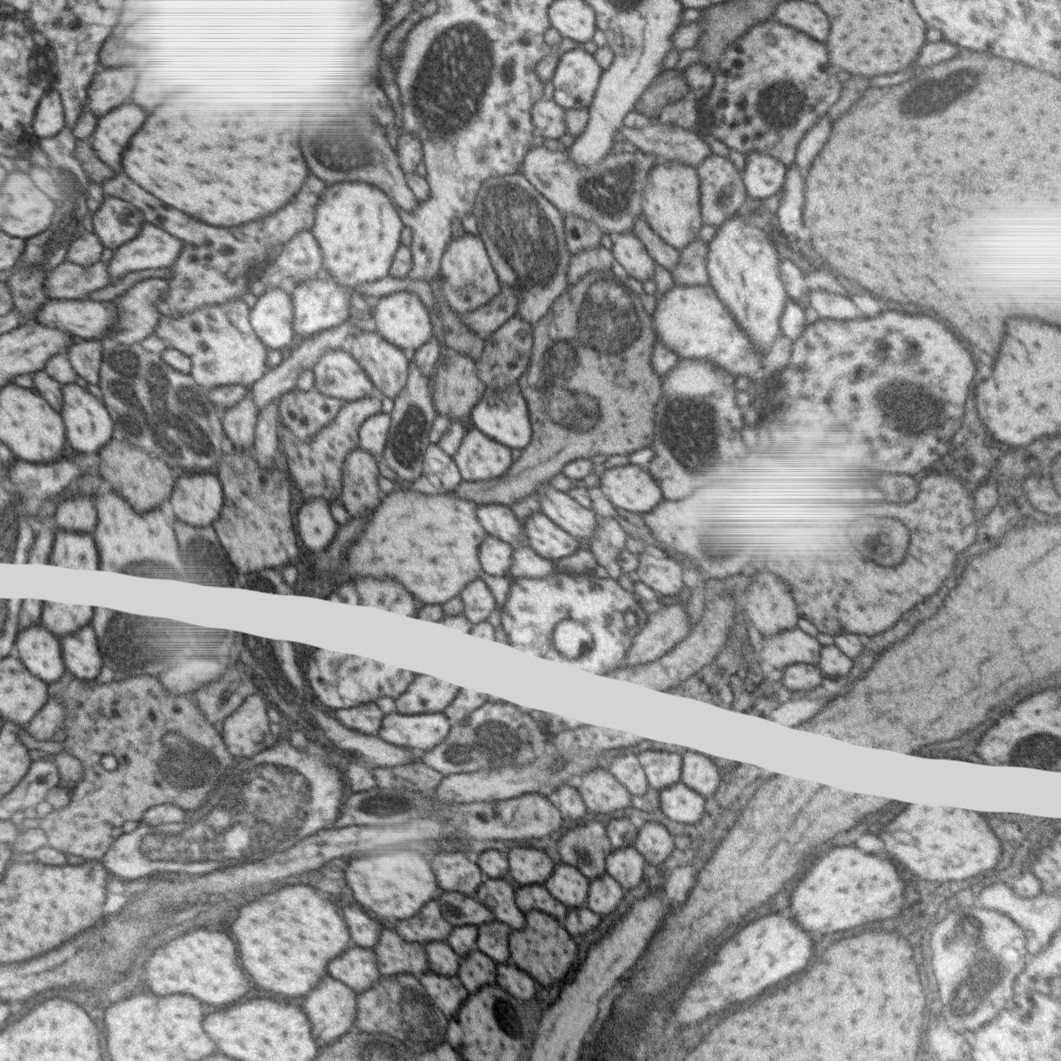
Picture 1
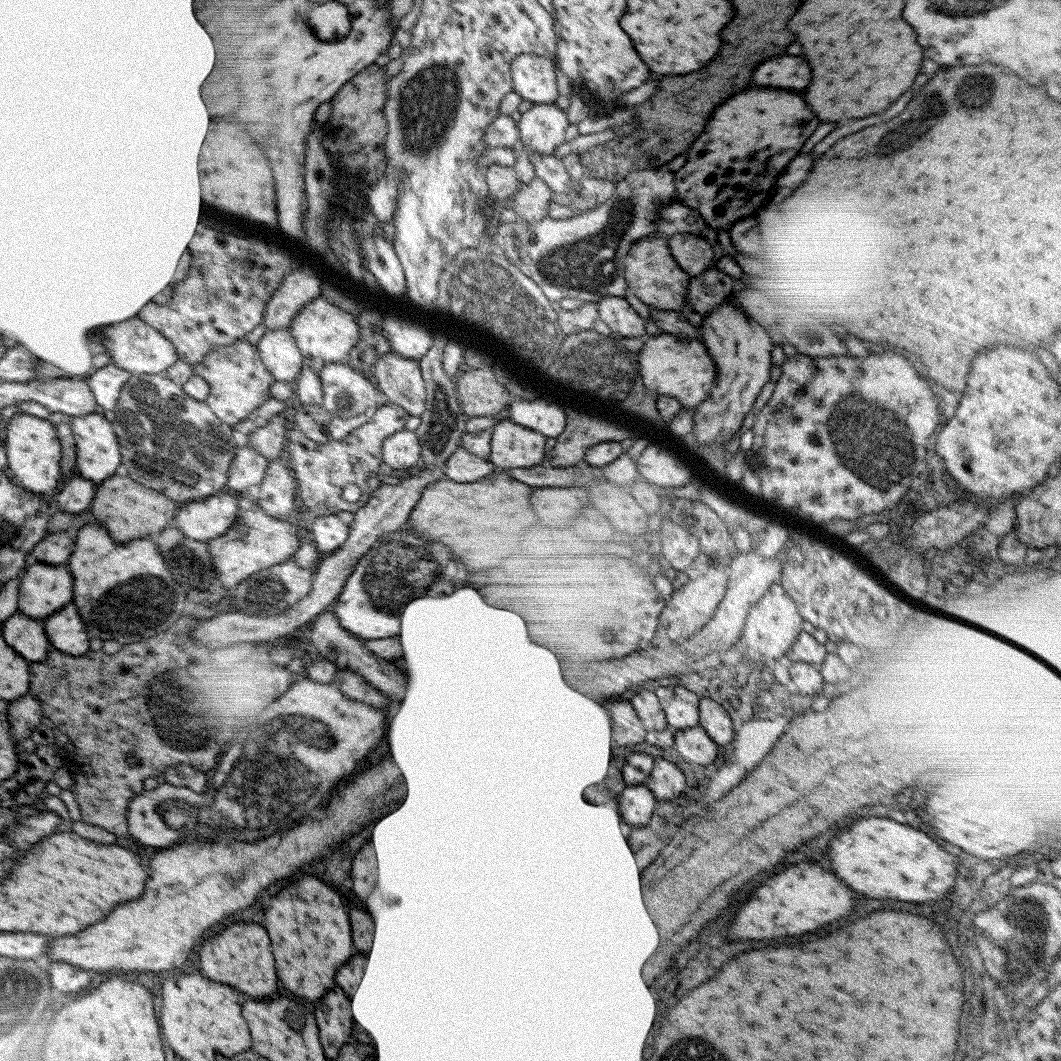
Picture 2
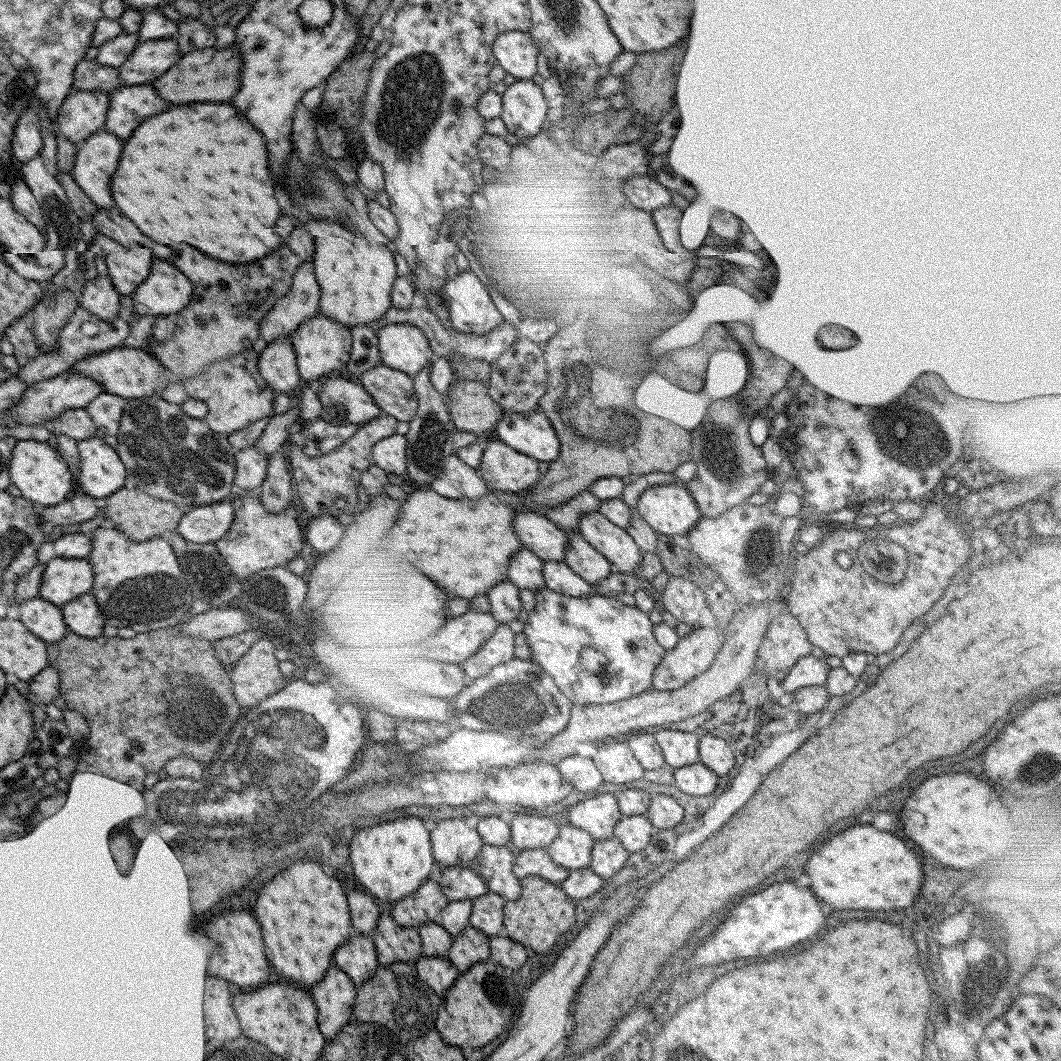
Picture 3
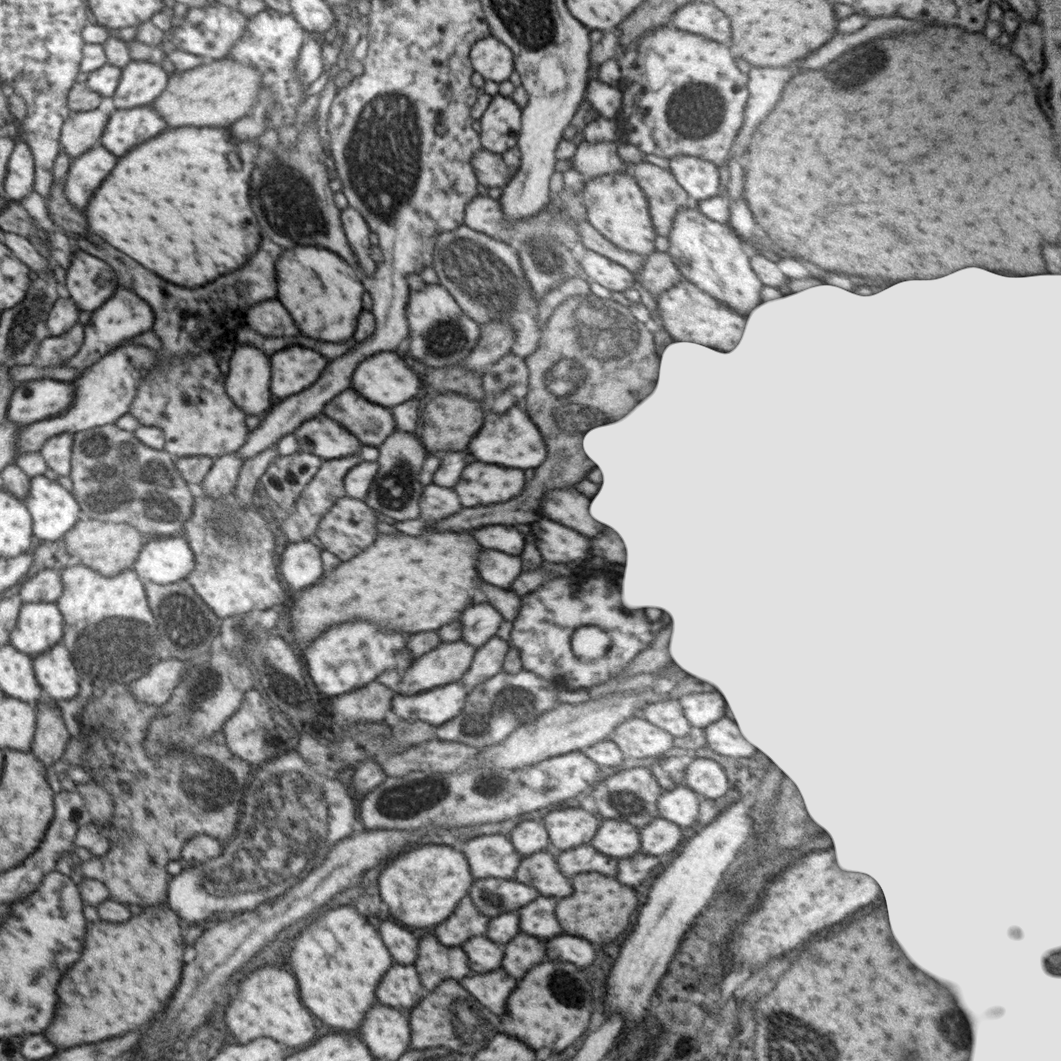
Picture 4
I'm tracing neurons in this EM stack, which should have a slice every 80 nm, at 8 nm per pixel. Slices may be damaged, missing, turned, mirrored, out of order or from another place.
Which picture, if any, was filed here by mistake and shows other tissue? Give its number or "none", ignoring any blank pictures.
none

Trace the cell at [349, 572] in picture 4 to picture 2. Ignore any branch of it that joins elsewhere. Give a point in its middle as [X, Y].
[483, 519]

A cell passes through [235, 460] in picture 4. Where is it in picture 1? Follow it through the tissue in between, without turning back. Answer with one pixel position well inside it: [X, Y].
[239, 425]

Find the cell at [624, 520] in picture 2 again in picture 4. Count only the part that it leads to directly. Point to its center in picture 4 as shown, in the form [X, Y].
[566, 505]

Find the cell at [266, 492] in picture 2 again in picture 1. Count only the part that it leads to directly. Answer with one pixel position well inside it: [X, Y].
[266, 447]

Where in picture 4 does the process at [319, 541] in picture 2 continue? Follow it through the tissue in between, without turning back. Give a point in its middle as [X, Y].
[300, 565]

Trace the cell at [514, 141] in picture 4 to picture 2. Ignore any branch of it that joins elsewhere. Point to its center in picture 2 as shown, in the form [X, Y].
[544, 127]

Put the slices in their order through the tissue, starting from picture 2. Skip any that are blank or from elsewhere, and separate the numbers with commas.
2, 3, 1, 4

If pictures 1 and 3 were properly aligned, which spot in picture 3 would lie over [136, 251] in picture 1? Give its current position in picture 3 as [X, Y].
[149, 292]

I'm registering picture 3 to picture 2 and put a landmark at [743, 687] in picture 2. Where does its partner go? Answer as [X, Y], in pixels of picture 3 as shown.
[748, 721]

